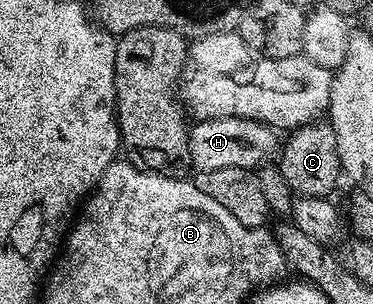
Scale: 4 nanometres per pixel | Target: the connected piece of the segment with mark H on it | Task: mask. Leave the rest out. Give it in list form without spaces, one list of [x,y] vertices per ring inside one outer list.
[[[202,118],[189,127],[189,165],[194,171],[215,172],[215,168],[243,168],[253,170],[264,158],[269,158],[279,146],[273,127],[246,118]]]

